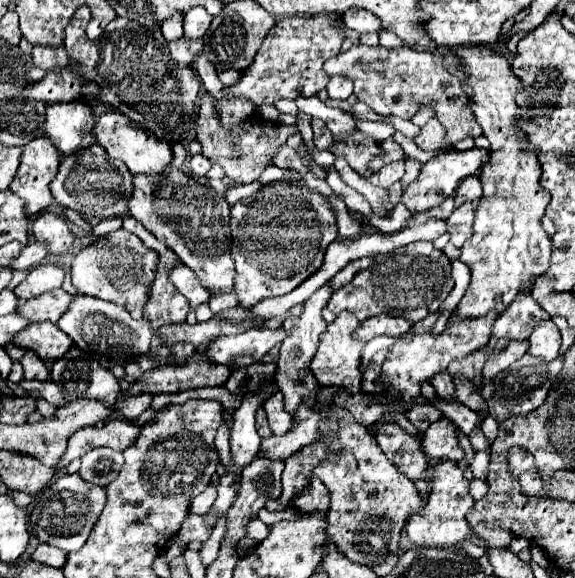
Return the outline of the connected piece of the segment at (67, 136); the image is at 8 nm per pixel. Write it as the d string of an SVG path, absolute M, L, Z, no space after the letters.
M87 101L49 105L45 113L45 133L61 155L71 155L97 143L93 125L95 115Z

